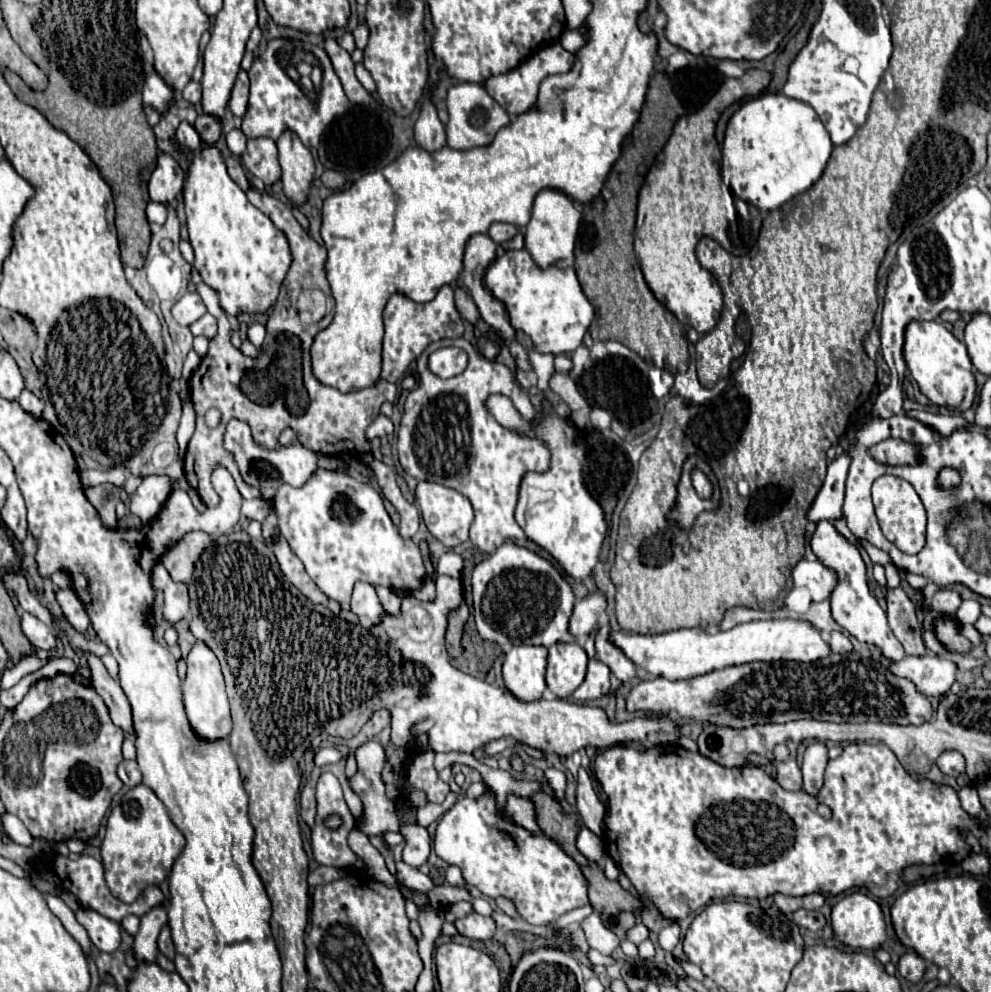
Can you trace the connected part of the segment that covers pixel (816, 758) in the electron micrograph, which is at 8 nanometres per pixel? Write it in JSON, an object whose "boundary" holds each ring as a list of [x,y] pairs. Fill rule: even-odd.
{"boundary":[[[813,742],[807,746],[805,754],[803,754],[803,790],[811,796],[815,796],[821,786],[823,786],[823,772],[825,766],[829,762],[829,754],[827,754],[827,746],[823,742]]]}

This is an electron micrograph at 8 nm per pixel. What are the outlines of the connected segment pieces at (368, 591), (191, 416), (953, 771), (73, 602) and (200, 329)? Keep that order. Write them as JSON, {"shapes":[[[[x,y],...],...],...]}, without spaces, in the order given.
{"shapes":[[[[357,582],[355,584],[353,596],[351,596],[351,610],[357,616],[369,618],[373,624],[381,622],[381,618],[385,614],[383,608],[381,608],[381,604],[379,604],[375,588],[371,584],[367,584],[367,582]]],[[[185,400],[183,402],[183,416],[181,416],[181,424],[179,424],[179,434],[177,434],[181,448],[187,446],[193,430],[195,430],[195,410],[193,410],[193,402],[191,400]]],[[[945,750],[939,758],[937,758],[937,766],[943,774],[947,776],[959,776],[965,772],[965,758],[961,752],[957,750]]],[[[59,590],[57,592],[57,602],[61,604],[69,624],[77,630],[77,632],[85,632],[89,626],[89,616],[85,610],[85,604],[77,598],[77,594],[73,590]]],[[[207,312],[195,324],[191,324],[191,332],[193,332],[193,336],[205,336],[211,340],[217,334],[217,320]]]]}

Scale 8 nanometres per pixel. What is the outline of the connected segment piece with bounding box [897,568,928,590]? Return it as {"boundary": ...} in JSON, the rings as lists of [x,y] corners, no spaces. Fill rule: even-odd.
{"boundary":[[[897,568],[901,579],[905,579],[915,590],[921,590],[927,585],[927,579],[924,576],[911,574],[899,570]]]}

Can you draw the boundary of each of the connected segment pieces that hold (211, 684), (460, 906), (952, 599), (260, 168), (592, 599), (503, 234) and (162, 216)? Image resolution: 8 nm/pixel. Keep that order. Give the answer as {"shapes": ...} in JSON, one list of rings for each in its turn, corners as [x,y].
{"shapes":[[[[197,642],[187,656],[187,678],[183,682],[183,704],[191,724],[193,734],[205,742],[225,740],[231,734],[231,714],[229,714],[229,700],[225,694],[225,682],[221,674],[221,666],[217,656],[203,644]]],[[[457,902],[457,904],[451,904],[451,906],[445,910],[445,918],[447,918],[449,922],[453,922],[455,918],[461,918],[461,916],[469,914],[471,910],[473,910],[473,908],[471,908],[469,902]]],[[[941,588],[935,592],[933,600],[931,600],[931,608],[939,614],[953,614],[957,612],[961,604],[961,594],[957,590],[949,590],[949,588]]],[[[257,138],[247,142],[247,150],[241,156],[247,170],[261,178],[265,186],[271,186],[281,178],[281,166],[277,160],[277,146],[269,138]]],[[[595,590],[595,592],[587,594],[585,598],[577,600],[571,622],[569,622],[571,634],[579,642],[583,642],[591,634],[599,612],[603,612],[605,608],[607,608],[607,598],[605,598],[605,594],[601,590]]],[[[503,222],[491,224],[491,228],[489,228],[489,236],[491,236],[497,244],[509,242],[517,232],[519,232],[519,230],[517,230],[515,224],[503,224]]],[[[149,202],[147,204],[147,218],[149,218],[149,222],[163,224],[167,220],[167,206],[161,202]]]]}

